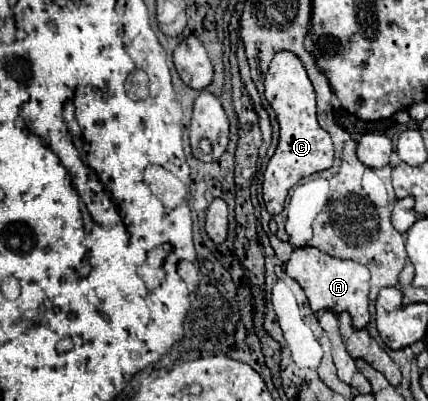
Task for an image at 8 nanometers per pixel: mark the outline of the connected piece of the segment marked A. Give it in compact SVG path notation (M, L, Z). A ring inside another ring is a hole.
M305 246L305 248L293 250L285 270L305 290L305 296L313 312L333 310L335 314L339 314L345 310L353 318L353 328L359 330L367 326L371 318L369 314L369 270L363 264L353 262L353 260L341 260L341 258L321 252L319 248Z

